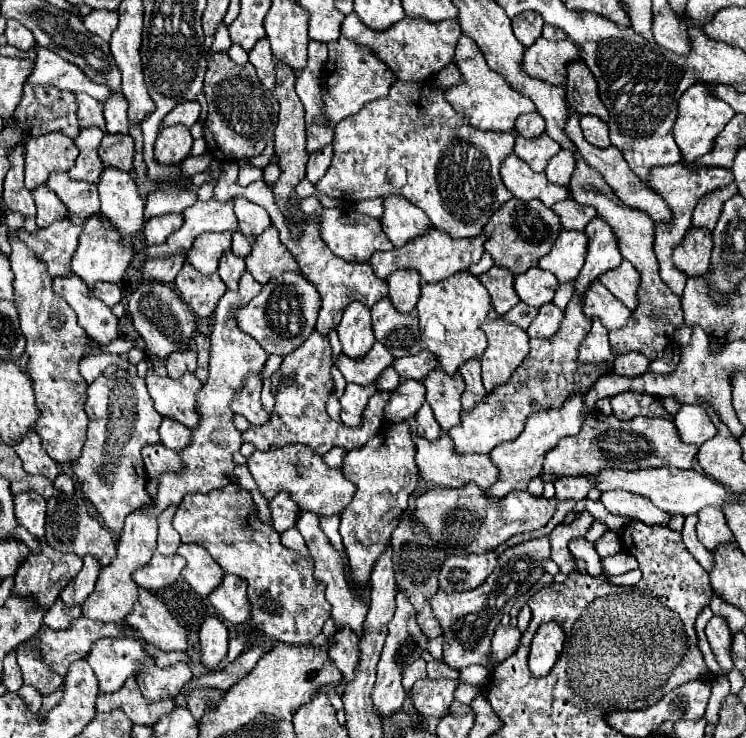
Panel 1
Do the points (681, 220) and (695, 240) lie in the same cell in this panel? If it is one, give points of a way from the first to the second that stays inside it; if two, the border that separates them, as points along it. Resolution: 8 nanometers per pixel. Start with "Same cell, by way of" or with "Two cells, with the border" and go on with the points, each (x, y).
Two cells, with the border (689, 278), (688, 276), (685, 276), (684, 273), (678, 271), (674, 267), (673, 250), (684, 240), (684, 237), (687, 235), (687, 232), (692, 227)

